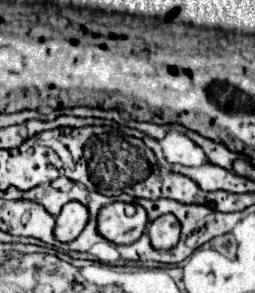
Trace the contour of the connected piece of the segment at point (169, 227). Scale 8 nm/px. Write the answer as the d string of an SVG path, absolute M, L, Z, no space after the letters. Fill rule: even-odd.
M162 215L154 219L148 227L152 247L158 251L172 249L180 239L180 223L174 215Z

